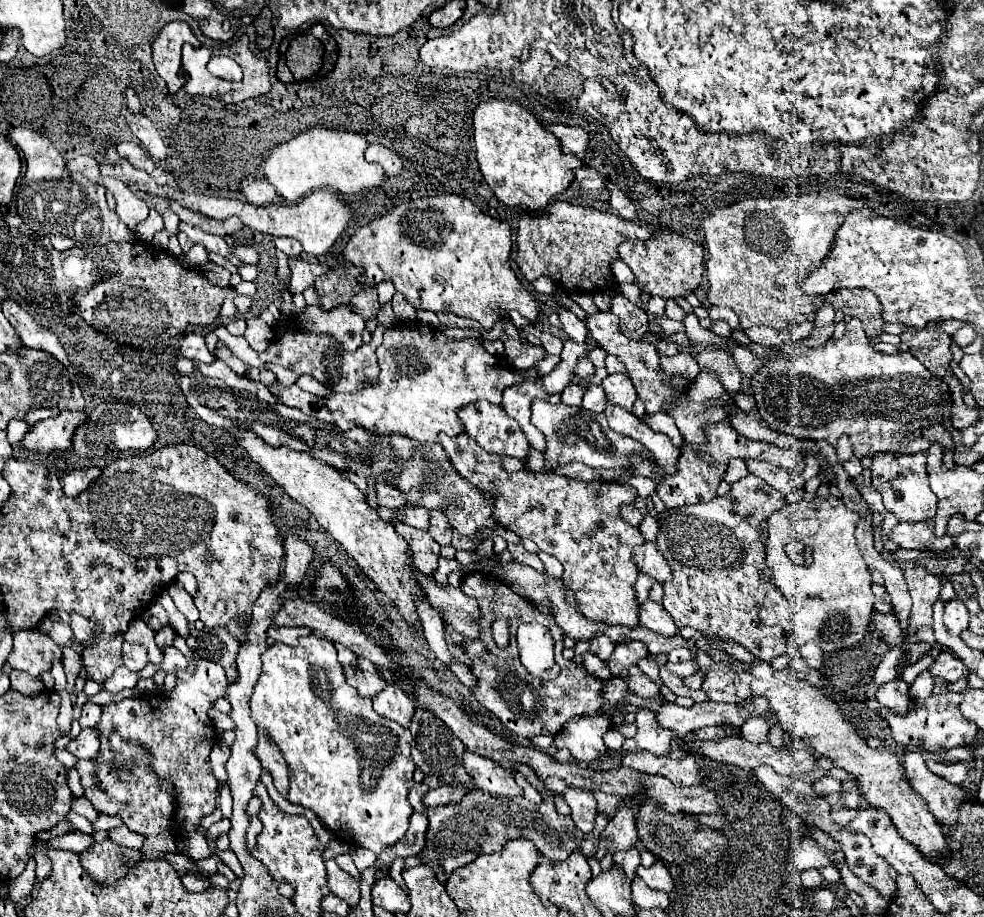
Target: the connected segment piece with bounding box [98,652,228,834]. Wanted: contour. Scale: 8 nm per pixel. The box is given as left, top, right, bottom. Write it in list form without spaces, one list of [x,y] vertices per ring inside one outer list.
[[[196,652],[194,656],[188,660],[188,668],[186,670],[178,670],[178,684],[172,690],[172,694],[166,696],[140,696],[140,698],[124,698],[122,702],[116,704],[108,704],[104,706],[102,718],[98,722],[98,732],[102,736],[110,736],[112,732],[120,732],[120,736],[124,740],[130,742],[138,742],[142,746],[142,750],[146,750],[146,756],[150,758],[150,768],[154,768],[154,772],[158,774],[158,778],[162,780],[170,780],[172,782],[172,792],[174,792],[174,822],[180,828],[182,834],[190,834],[198,828],[202,816],[212,814],[216,808],[216,798],[218,798],[218,786],[220,782],[212,776],[212,770],[208,766],[208,754],[212,750],[212,746],[216,744],[216,730],[208,718],[208,710],[214,706],[214,700],[218,700],[220,696],[224,696],[228,680],[226,674],[222,670],[222,666],[200,658]]]

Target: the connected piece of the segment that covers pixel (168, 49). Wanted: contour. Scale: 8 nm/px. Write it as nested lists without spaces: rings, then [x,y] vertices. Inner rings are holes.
[[[174,20],[162,28],[152,44],[154,66],[172,92],[180,90],[186,82],[186,78],[180,74],[180,50],[186,42],[192,46],[200,46],[190,26],[182,20]]]

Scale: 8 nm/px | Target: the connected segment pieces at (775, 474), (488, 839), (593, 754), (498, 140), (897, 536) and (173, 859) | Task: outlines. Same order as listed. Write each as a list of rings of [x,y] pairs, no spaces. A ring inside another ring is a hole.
[[[746,460],[746,464],[754,476],[766,480],[772,488],[780,490],[782,494],[790,494],[796,488],[804,488],[802,478],[790,478],[790,474],[778,466],[772,466],[772,464],[760,462],[760,460]]]
[[[470,790],[462,802],[428,808],[428,830],[426,830],[426,846],[418,854],[418,860],[432,868],[436,874],[448,876],[452,870],[464,866],[466,862],[478,858],[486,852],[502,850],[506,840],[526,838],[532,840],[540,854],[550,860],[562,862],[574,850],[580,850],[584,856],[594,856],[598,840],[592,842],[582,834],[570,816],[562,816],[556,812],[554,802],[534,804],[526,798],[502,798],[498,794],[486,794],[484,790]]]
[[[594,714],[594,716],[582,716],[582,718],[570,718],[570,722],[566,722],[566,726],[562,726],[562,730],[554,736],[554,746],[560,748],[568,748],[572,758],[578,762],[592,762],[600,756],[606,754],[606,746],[604,746],[604,732],[610,728],[610,718],[606,722],[606,714]]]
[[[480,102],[472,118],[480,172],[486,184],[496,192],[496,198],[508,206],[540,210],[572,184],[574,170],[582,166],[582,160],[572,154],[564,154],[558,146],[558,138],[554,138],[554,134],[550,134],[534,114],[518,102]]]
[[[922,520],[916,524],[902,522],[898,524],[886,538],[894,540],[900,548],[920,548],[920,550],[946,550],[954,546],[954,536],[946,534],[946,544],[936,538],[934,534],[934,522]]]
[[[164,854],[164,860],[166,862],[170,862],[180,874],[184,874],[184,872],[200,872],[198,868],[196,868],[196,864],[190,860],[190,858],[186,858],[184,854]]]

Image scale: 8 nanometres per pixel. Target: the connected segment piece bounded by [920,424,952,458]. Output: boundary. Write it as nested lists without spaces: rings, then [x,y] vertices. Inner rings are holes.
[[[930,426],[930,428],[922,428],[920,430],[922,432],[922,436],[924,438],[928,438],[930,442],[938,442],[938,444],[942,444],[944,446],[944,452],[948,454],[948,458],[950,458],[950,450],[952,450],[952,436],[950,436],[950,432],[944,428],[944,426]]]

